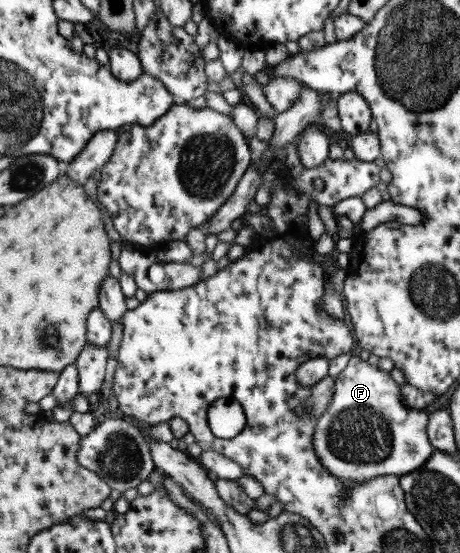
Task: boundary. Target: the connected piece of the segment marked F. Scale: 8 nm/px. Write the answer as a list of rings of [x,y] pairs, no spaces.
[[[355,355],[335,380],[336,394],[332,398],[330,408],[318,421],[314,434],[314,449],[322,464],[343,482],[345,488],[351,488],[353,484],[366,482],[377,476],[401,477],[421,467],[433,455],[434,451],[425,429],[428,426],[428,414],[424,409],[410,410],[400,402],[400,390],[392,382],[388,372],[382,372],[380,368]]]

